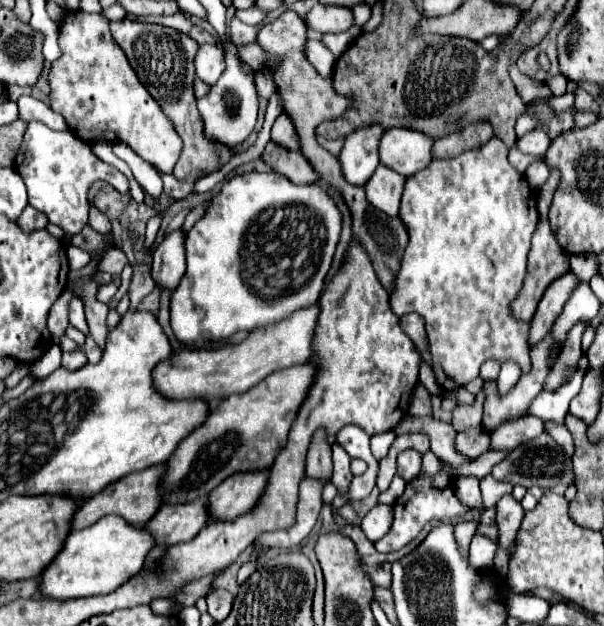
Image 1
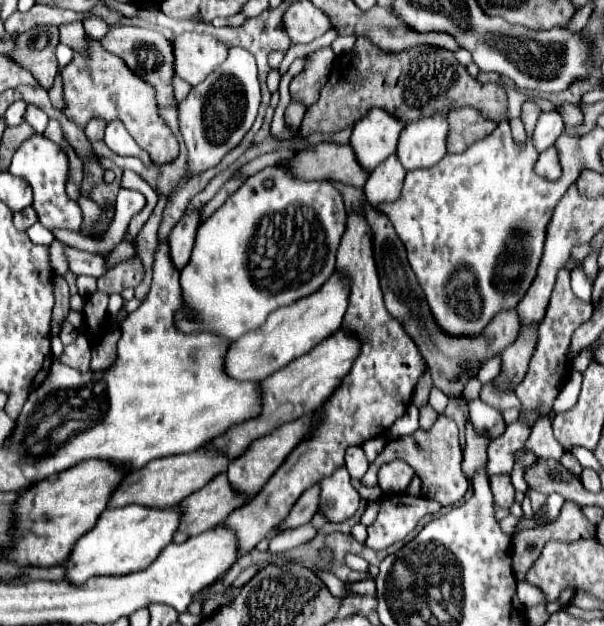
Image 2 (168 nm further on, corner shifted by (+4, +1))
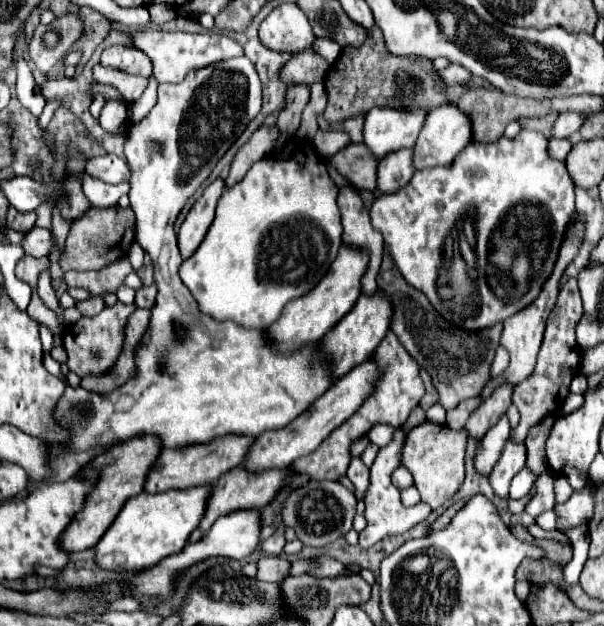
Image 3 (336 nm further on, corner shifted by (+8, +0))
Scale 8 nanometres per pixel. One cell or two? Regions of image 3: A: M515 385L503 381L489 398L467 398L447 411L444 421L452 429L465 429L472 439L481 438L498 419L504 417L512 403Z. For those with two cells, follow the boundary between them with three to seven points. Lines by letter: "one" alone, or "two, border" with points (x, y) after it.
A: two, border (483, 399), (469, 414), (464, 425), (465, 428)

